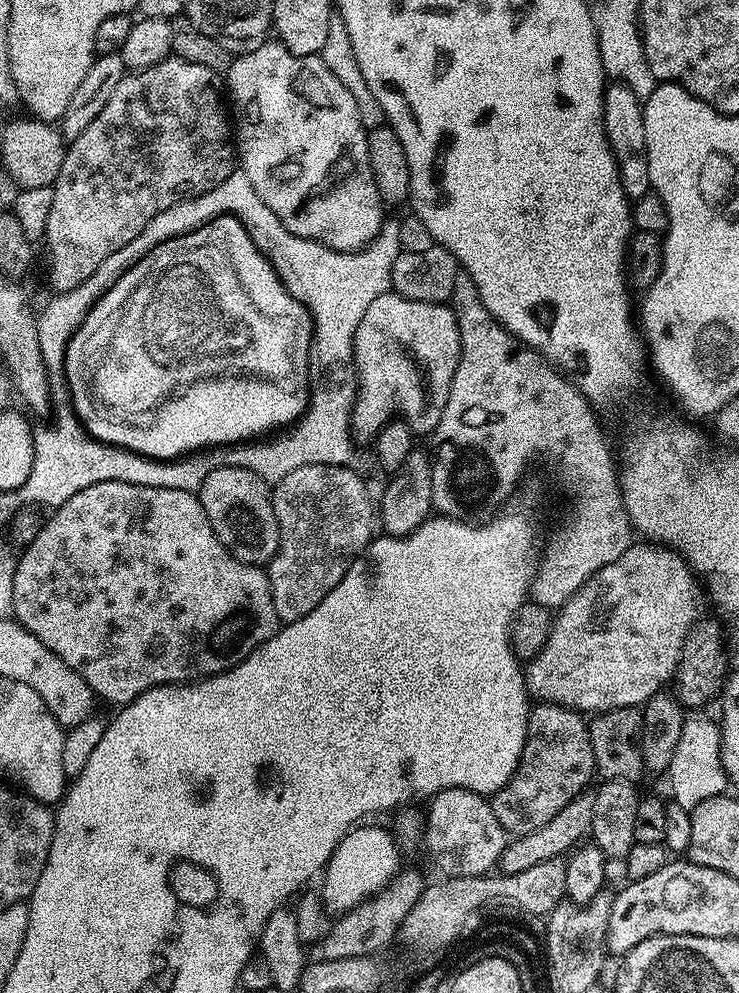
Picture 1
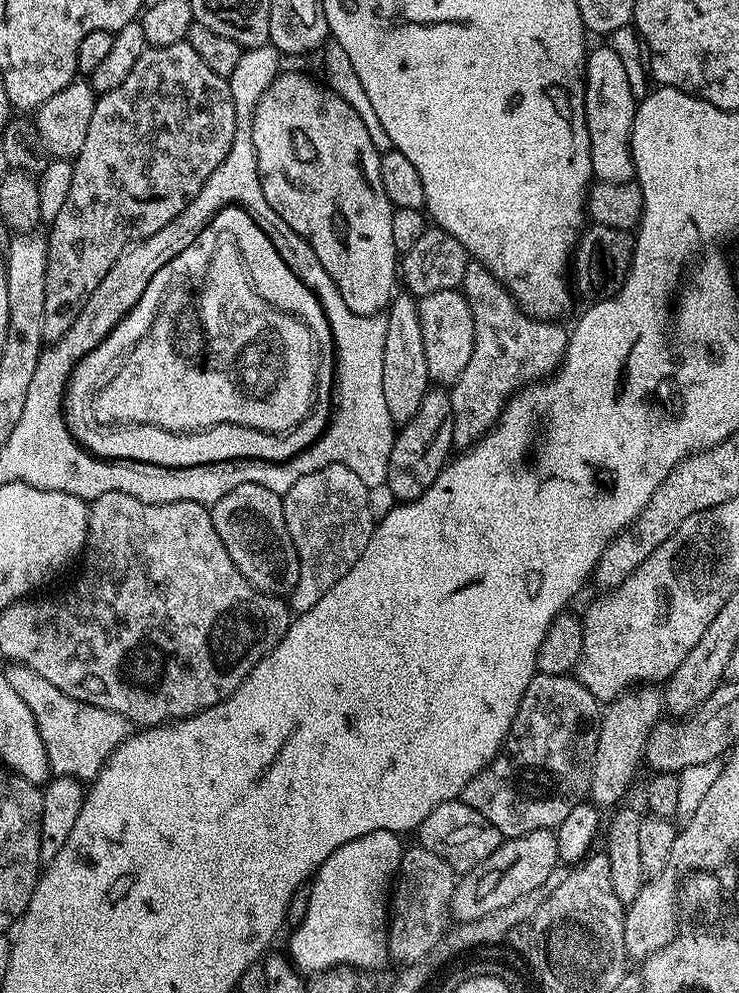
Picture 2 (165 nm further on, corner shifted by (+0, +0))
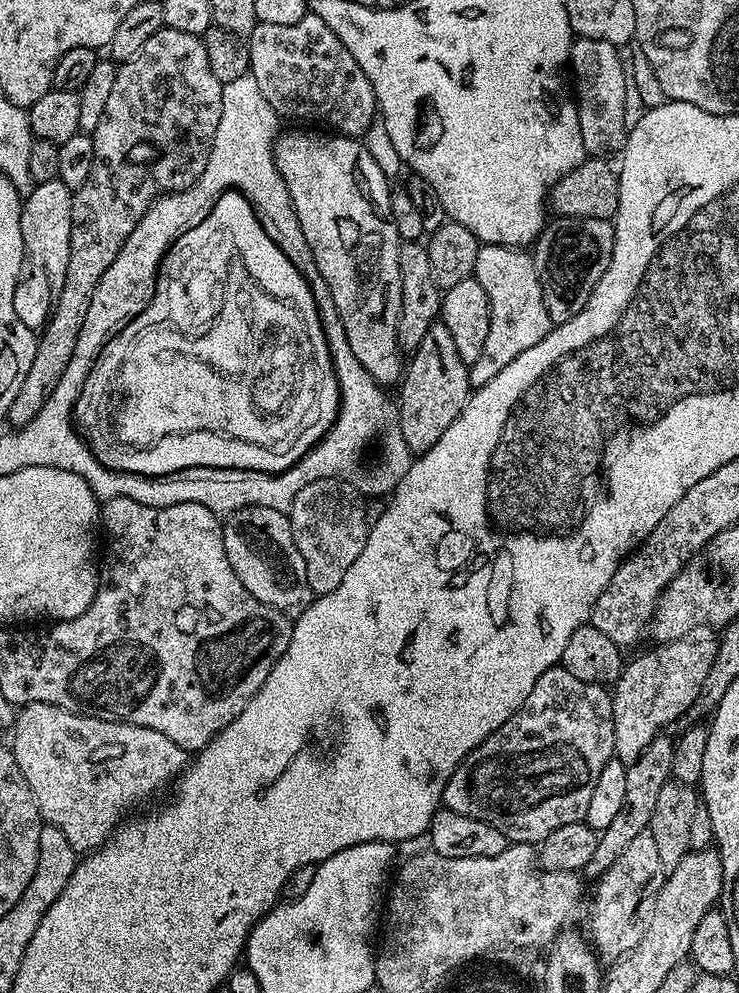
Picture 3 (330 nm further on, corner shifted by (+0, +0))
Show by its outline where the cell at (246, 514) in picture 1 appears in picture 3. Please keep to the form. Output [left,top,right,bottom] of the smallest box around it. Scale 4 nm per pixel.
[223,506,314,618]

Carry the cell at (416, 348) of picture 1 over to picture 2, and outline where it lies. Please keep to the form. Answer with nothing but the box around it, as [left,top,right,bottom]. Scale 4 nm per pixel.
[418,288,474,386]

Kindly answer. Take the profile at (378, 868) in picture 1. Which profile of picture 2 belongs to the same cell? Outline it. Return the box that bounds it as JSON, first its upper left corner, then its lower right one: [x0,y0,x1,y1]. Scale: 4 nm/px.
[287,828,401,974]

